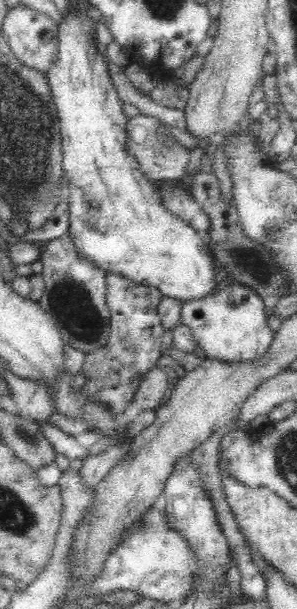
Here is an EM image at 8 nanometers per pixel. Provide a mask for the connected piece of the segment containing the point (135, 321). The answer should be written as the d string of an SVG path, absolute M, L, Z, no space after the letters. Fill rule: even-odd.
M105 271L105 301L111 320L111 332L106 342L99 347L83 351L83 363L80 374L84 384L79 388L80 410L69 416L58 409L49 418L65 432L76 436L94 429L87 410L93 405L104 409L104 415L122 415L130 404L135 403L137 393L141 390L145 375L150 373L156 362L160 360L160 343L164 329L158 306L162 302L162 293L153 286L144 286L130 280L118 271Z

